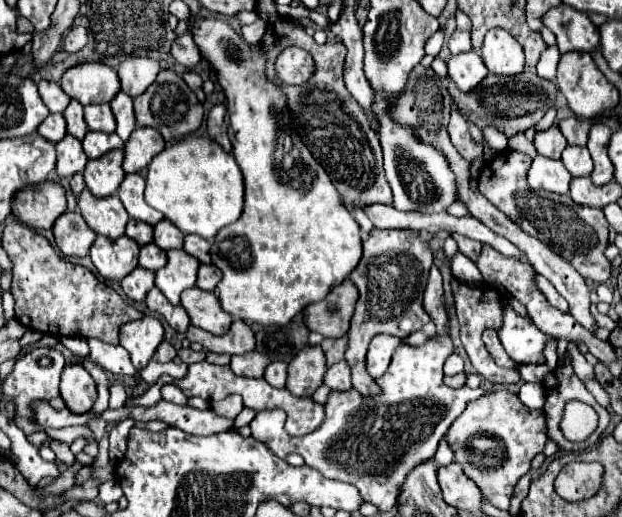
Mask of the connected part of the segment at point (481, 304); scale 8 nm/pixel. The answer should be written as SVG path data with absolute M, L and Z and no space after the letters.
M452 278L452 292L454 292L454 300L456 300L456 316L460 320L460 340L462 340L462 346L464 346L472 366L476 368L476 372L482 374L484 380L488 380L490 384L508 386L508 384L518 382L520 380L518 368L506 370L506 368L496 366L480 338L484 328L500 328L500 324L502 324L502 294L486 282L478 284L478 286L466 286L466 284L458 282L456 278Z

